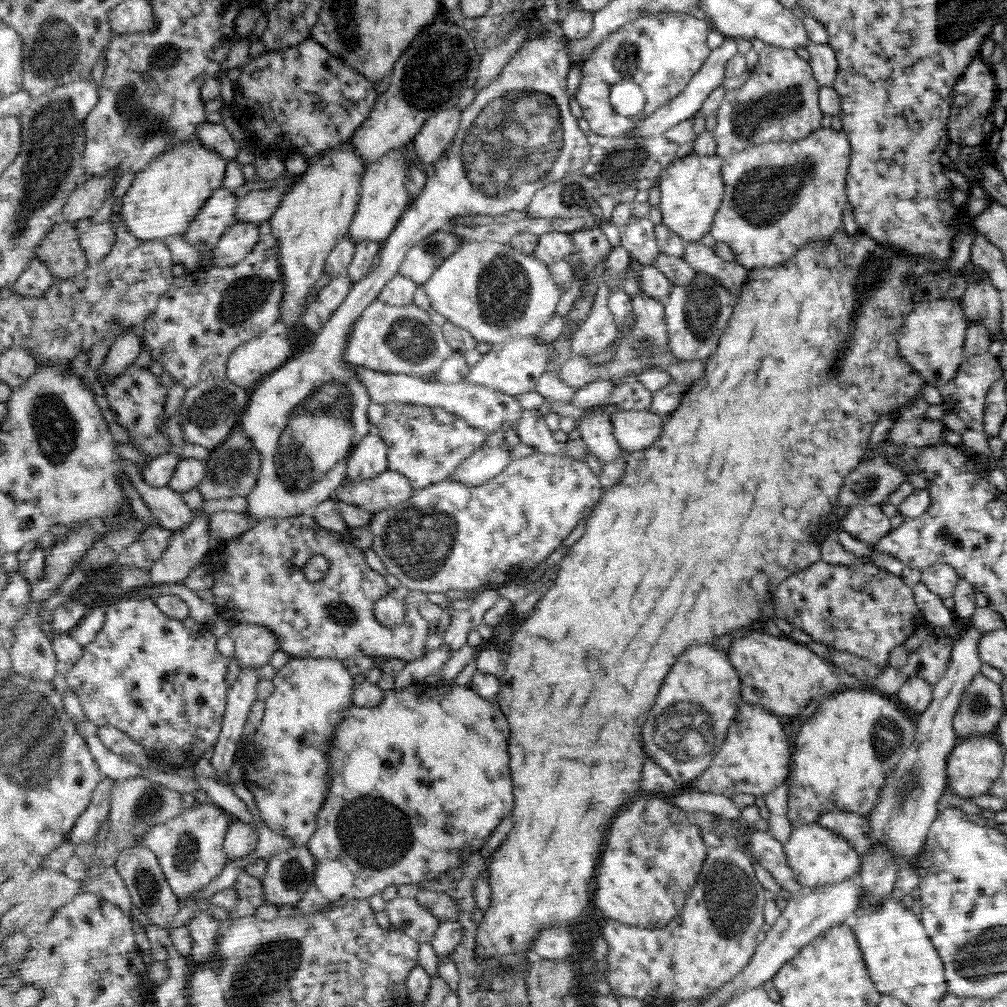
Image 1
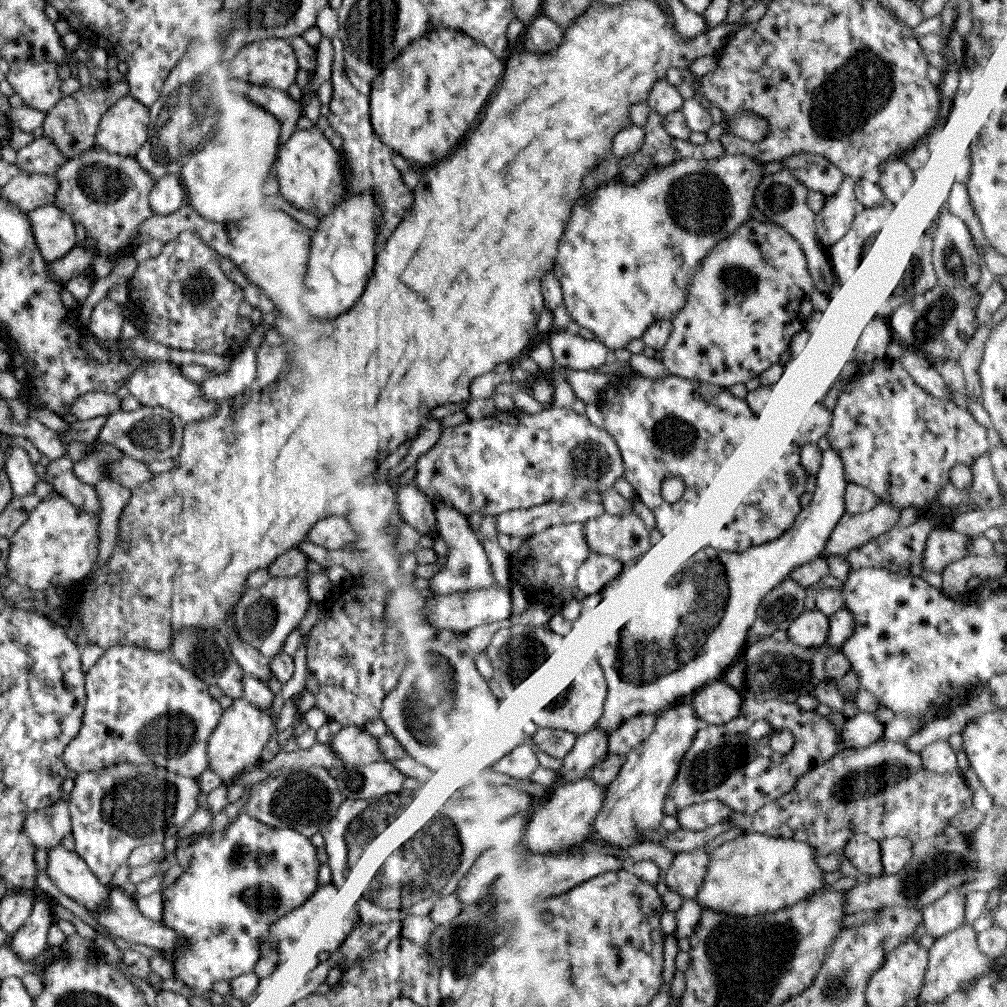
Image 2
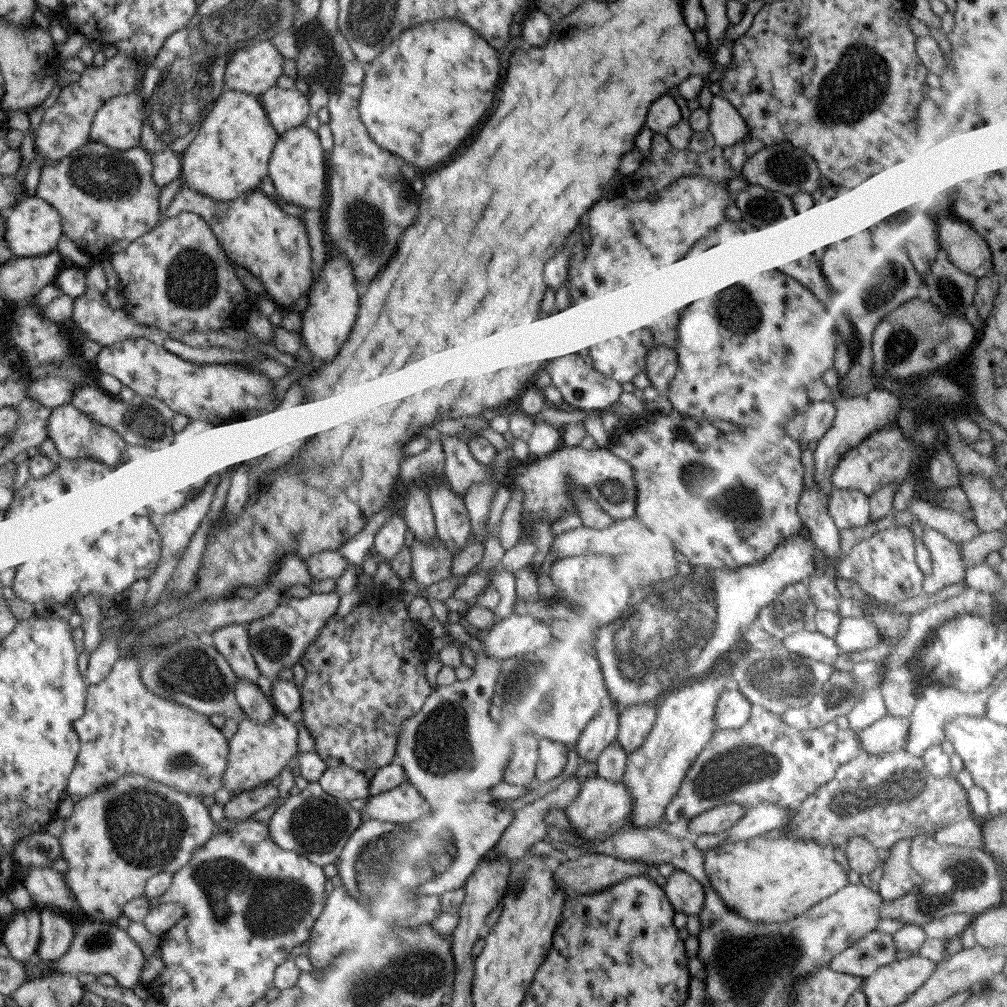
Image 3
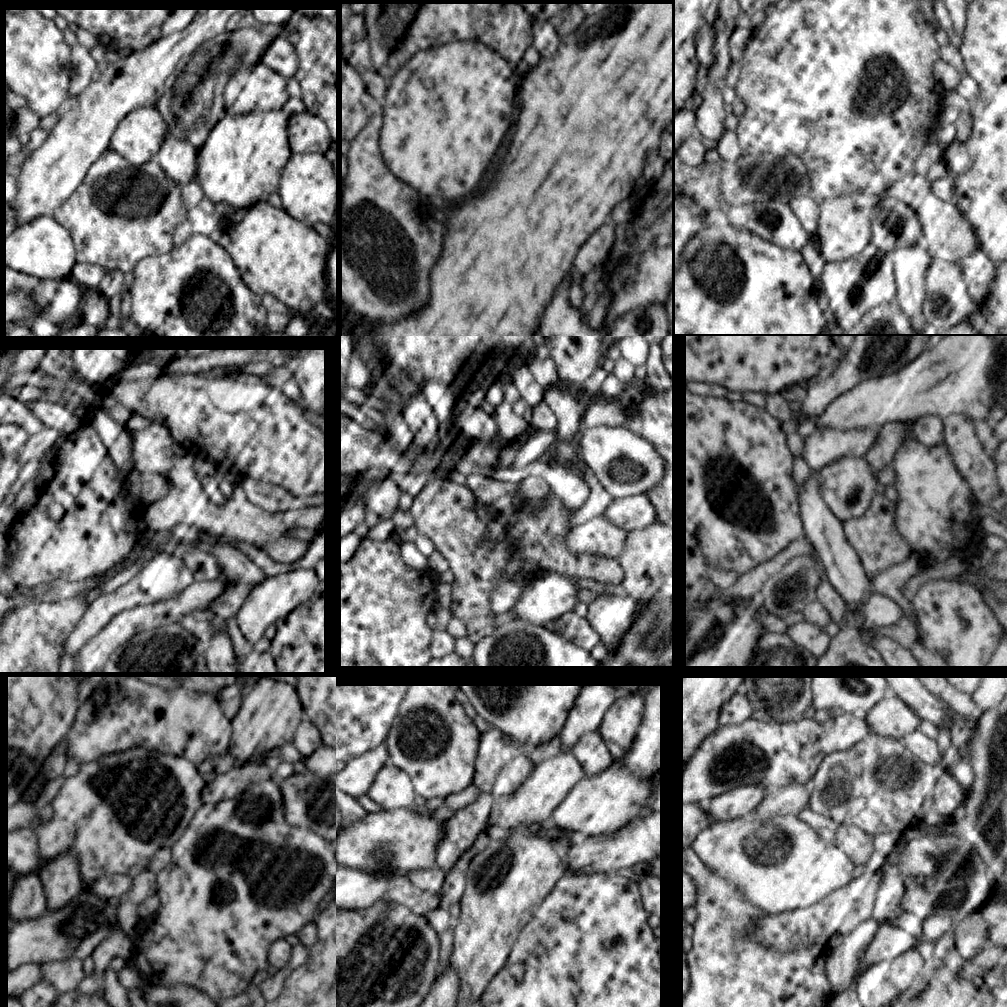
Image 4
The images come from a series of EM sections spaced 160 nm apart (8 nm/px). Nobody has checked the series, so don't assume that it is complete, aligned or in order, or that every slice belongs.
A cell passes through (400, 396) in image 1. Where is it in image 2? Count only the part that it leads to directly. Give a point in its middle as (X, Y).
(467, 569)

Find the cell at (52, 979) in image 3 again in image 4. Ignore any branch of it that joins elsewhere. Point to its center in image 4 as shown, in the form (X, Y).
(65, 975)

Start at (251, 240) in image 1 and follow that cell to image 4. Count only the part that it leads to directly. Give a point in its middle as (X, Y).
(740, 803)

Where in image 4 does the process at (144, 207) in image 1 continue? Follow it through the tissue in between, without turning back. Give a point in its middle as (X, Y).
(780, 865)

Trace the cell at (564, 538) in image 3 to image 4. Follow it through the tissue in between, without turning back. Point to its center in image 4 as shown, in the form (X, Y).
(634, 513)

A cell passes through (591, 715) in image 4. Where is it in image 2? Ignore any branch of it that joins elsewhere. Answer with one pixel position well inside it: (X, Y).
(590, 749)

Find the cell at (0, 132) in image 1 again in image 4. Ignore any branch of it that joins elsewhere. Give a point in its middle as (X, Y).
(882, 984)

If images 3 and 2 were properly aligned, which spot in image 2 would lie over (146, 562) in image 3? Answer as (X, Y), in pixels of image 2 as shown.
(143, 542)

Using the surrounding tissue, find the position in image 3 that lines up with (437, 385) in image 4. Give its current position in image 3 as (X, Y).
(431, 409)

